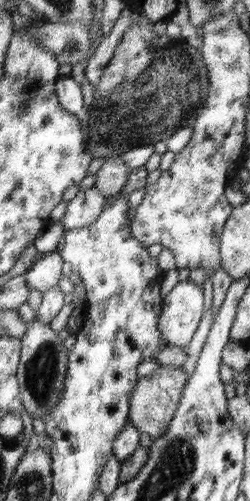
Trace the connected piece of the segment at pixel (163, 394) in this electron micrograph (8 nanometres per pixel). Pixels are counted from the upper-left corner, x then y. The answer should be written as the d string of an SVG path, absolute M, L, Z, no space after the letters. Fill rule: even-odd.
M159 366L152 375L138 380L138 388L133 390L130 399L130 422L144 434L150 434L152 440L160 438L169 428L177 408L181 404L181 396L184 394L186 374L184 368L175 370L174 367Z

